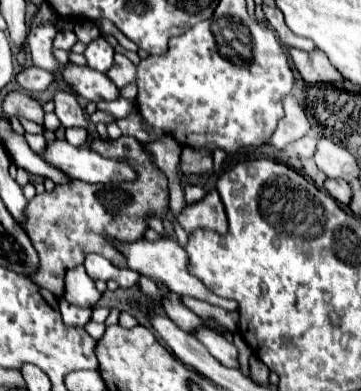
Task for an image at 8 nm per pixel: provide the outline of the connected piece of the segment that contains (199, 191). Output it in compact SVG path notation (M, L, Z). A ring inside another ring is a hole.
M191 183L185 187L185 201L187 201L189 205L201 201L201 197L205 197L203 187L199 187L199 185L191 185Z

